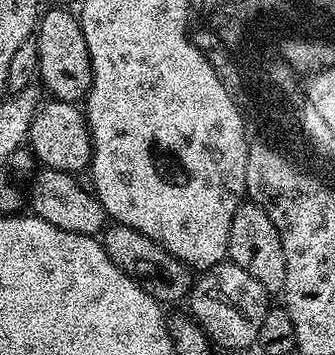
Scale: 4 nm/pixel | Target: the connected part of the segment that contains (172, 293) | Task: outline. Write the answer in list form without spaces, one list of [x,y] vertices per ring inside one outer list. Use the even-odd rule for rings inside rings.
[[[109,224],[102,233],[102,244],[106,255],[110,255],[110,263],[118,267],[130,279],[134,279],[156,301],[169,303],[168,301],[183,302],[192,291],[194,280],[193,270],[184,265],[170,251],[166,251],[154,239],[146,239],[142,231],[134,231],[134,227],[125,225]]]

